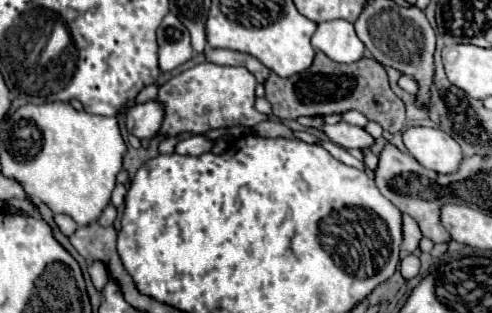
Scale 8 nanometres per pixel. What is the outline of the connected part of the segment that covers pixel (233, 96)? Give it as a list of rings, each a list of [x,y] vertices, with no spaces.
[[[213,63],[193,65],[159,87],[157,101],[165,109],[159,131],[165,137],[175,137],[179,133],[207,133],[233,125],[251,129],[267,119],[267,115],[255,109],[255,85],[255,77],[245,67],[221,67]]]

